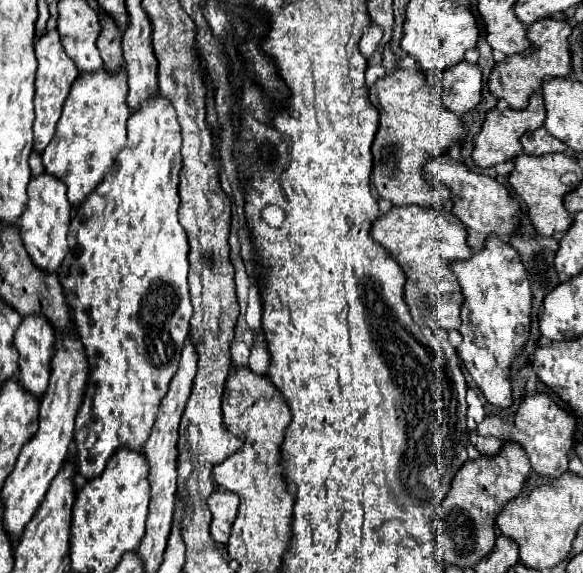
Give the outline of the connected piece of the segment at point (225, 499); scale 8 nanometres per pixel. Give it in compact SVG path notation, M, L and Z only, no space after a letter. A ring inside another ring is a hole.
M217 489L211 493L207 505L213 513L211 537L217 543L227 543L229 533L231 533L231 525L235 521L235 511L239 507L239 497L235 493L225 491L225 489Z

